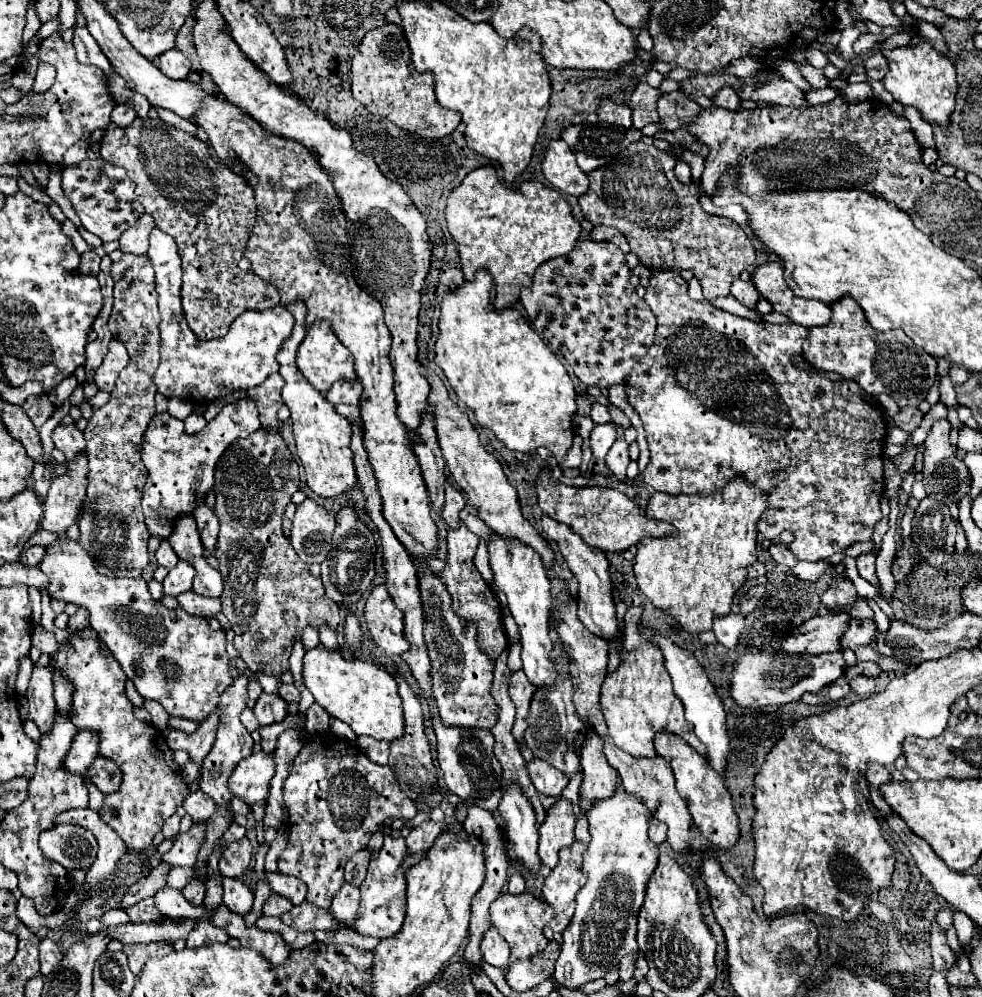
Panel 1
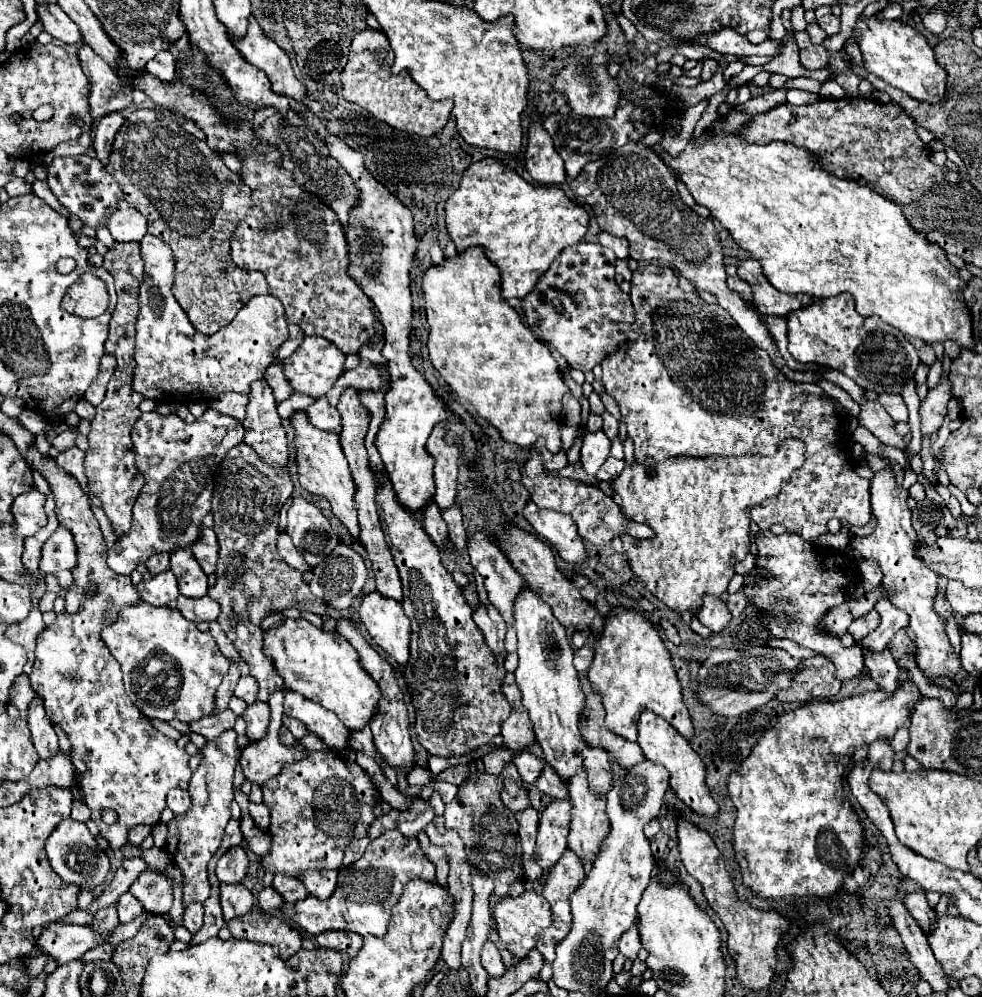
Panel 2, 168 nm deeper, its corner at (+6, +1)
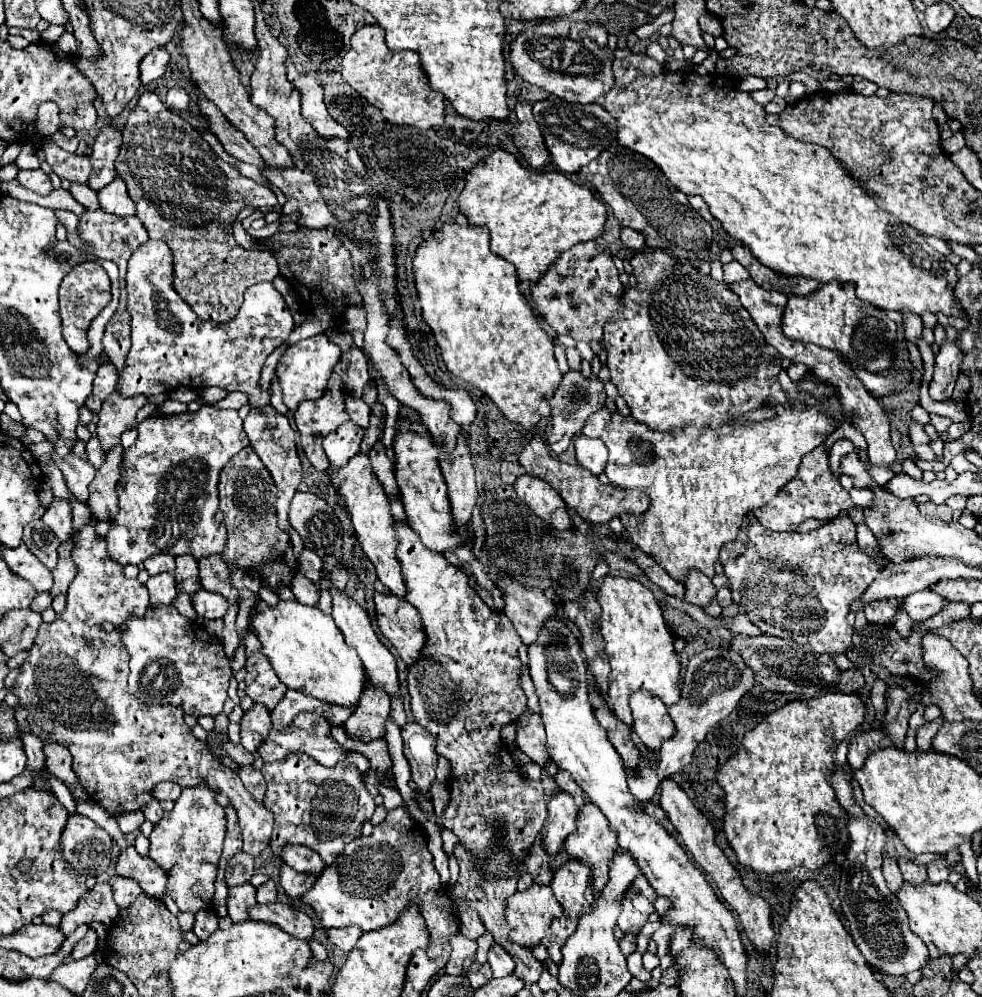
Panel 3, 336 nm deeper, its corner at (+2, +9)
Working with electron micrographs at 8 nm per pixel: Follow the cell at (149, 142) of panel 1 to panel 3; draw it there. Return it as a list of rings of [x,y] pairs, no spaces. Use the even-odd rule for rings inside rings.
[[[149,91],[143,93],[143,95],[139,97],[137,105],[131,109],[129,121],[127,121],[125,127],[123,127],[123,145],[121,145],[121,153],[119,153],[117,161],[115,161],[115,171],[117,171],[117,175],[127,183],[129,195],[131,195],[131,199],[133,199],[135,205],[137,205],[137,217],[143,221],[149,237],[151,237],[151,239],[163,239],[163,241],[171,247],[171,253],[173,253],[173,257],[175,257],[175,259],[173,259],[173,265],[175,265],[175,281],[173,281],[173,287],[175,287],[175,291],[193,307],[193,311],[195,311],[201,319],[211,321],[211,323],[227,323],[227,321],[231,321],[231,319],[239,313],[239,307],[241,307],[241,303],[243,303],[243,295],[245,295],[247,287],[251,287],[251,285],[255,285],[255,283],[261,283],[261,281],[273,281],[273,279],[277,277],[279,269],[277,269],[275,257],[273,257],[269,251],[245,251],[241,245],[235,243],[233,231],[231,231],[231,225],[235,223],[237,215],[247,207],[247,201],[277,201],[275,193],[273,193],[271,189],[265,189],[263,185],[255,183],[253,179],[243,177],[235,165],[229,165],[229,163],[221,161],[221,159],[215,155],[215,151],[211,149],[211,145],[199,135],[199,131],[193,129],[181,115],[169,111],[155,93],[149,93]]]

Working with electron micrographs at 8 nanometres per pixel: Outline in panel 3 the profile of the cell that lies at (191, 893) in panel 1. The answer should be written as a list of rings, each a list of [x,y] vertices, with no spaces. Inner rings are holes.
[[[209,909],[209,911],[197,911],[195,913],[195,925],[193,925],[193,931],[199,939],[207,939],[215,929],[217,929],[217,917],[215,913]]]

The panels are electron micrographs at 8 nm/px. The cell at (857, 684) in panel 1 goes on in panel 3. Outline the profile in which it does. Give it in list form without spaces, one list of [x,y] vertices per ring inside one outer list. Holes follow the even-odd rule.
[[[837,517],[827,525],[811,531],[811,533],[775,533],[767,531],[761,523],[751,523],[749,531],[749,545],[747,549],[733,561],[723,565],[725,575],[731,583],[733,601],[745,609],[749,621],[757,625],[765,635],[791,639],[801,645],[811,645],[815,653],[847,653],[853,645],[855,629],[847,625],[847,613],[851,599],[859,597],[875,579],[875,575],[887,565],[889,561],[883,559],[881,563],[873,561],[869,555],[861,553],[855,539],[855,525],[849,517]]]

